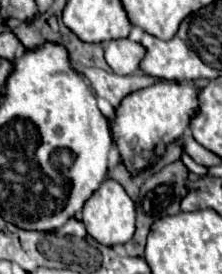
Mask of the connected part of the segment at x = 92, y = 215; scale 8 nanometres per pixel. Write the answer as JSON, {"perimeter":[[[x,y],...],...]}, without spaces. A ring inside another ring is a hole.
{"perimeter":[[[106,179],[100,189],[86,201],[84,209],[82,209],[82,221],[86,225],[86,231],[102,245],[118,245],[118,243],[126,243],[132,239],[134,231],[136,231],[136,207],[134,201],[130,199],[130,195],[124,191],[124,187],[114,181],[114,179]]]}

